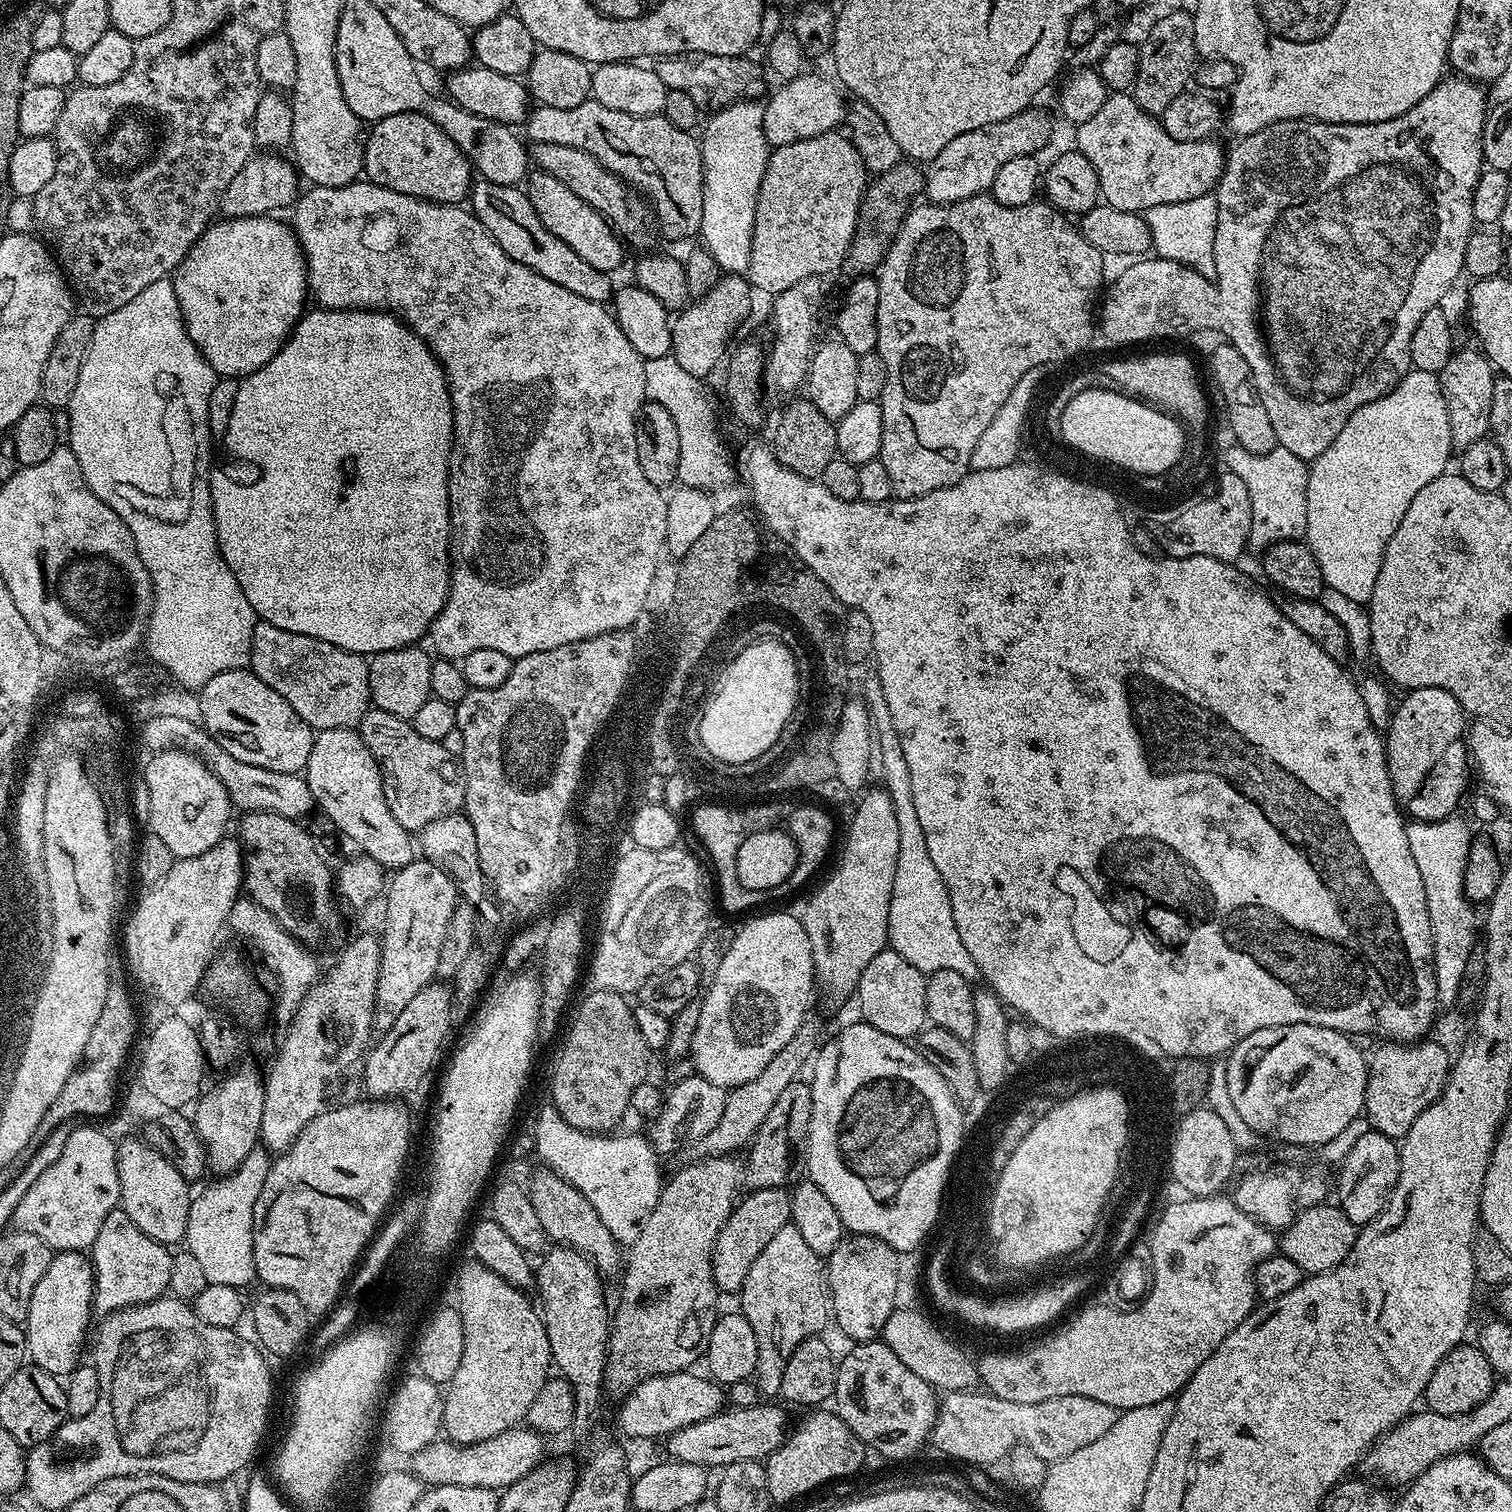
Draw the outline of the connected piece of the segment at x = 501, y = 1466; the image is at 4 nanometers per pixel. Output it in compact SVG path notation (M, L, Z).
M517 1426L494 1438L486 1438L477 1444L453 1444L447 1438L437 1439L436 1443L418 1450L411 1457L410 1468L425 1486L449 1484L450 1486L470 1486L471 1488L509 1488L518 1478L526 1478L530 1470L543 1464L545 1437L535 1428Z

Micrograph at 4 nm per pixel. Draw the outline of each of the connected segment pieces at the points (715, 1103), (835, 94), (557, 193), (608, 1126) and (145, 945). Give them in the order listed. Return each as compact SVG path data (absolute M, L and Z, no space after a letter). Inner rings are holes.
M691 1074L684 1080L677 1080L671 1085L672 1093L666 1099L654 1119L651 1121L650 1139L657 1153L676 1152L683 1144L695 1145L714 1126L718 1126L718 1118L722 1118L722 1110L726 1110L728 1092L719 1088L714 1082L706 1082L706 1078Z
M802 74L798 78L781 83L780 89L764 104L764 133L772 148L814 138L818 134L835 132L845 123L845 93L838 87L837 81L832 78L827 80L824 76L808 75Z
M533 171L527 177L526 191L530 198L530 206L534 206L542 226L546 226L550 234L562 238L562 242L566 242L566 246L570 246L570 250L574 250L574 254L579 254L587 264L594 266L594 270L615 273L615 268L624 260L626 248L610 221L602 213L594 210L594 206L582 202L582 198L578 198L574 190L569 190L549 172Z
M592 990L592 993L580 1004L568 1033L564 1036L564 1045L560 1048L560 1057L556 1060L556 1069L552 1072L552 1096L550 1103L574 1126L583 1132L608 1134L620 1124L620 1119L630 1112L629 1104L635 1087L647 1081L648 1059L650 1053L642 1033L638 1030L633 1005L627 1004L625 997L618 992Z
M225 838L219 840L214 846L210 846L210 850L206 850L206 854L198 854L194 858L176 858L173 859L170 866L170 874L166 874L166 878L162 878L160 884L151 885L147 889L148 892L136 904L136 909L132 912L132 917L128 920L128 925L124 928L124 948L128 951L128 964L132 967L132 976L149 992L152 996L157 996L164 1004L184 1004L199 989L204 982L204 973L207 972L210 961L213 959L214 951L212 947L216 944L216 935L223 929L228 922L228 915L232 912L232 907L236 900L241 899L242 889L244 888L244 849L236 838Z

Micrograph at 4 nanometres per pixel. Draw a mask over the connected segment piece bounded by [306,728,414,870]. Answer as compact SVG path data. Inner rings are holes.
M322 728L312 737L310 758L306 769L306 779L310 786L313 801L332 819L332 824L344 836L349 836L357 844L363 855L369 856L378 862L385 870L404 868L414 859L412 852L413 833L408 832L398 821L394 814L390 814L390 806L386 806L384 783L378 762L374 754L366 746L356 728Z

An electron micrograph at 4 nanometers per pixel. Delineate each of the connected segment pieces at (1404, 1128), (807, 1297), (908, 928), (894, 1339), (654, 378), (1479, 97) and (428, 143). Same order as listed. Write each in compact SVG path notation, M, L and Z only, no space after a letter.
M1432 1038L1419 1042L1380 1042L1368 1060L1368 1082L1363 1115L1375 1131L1402 1138L1414 1126L1414 1118L1439 1100L1448 1080L1450 1057Z
M792 1223L782 1226L746 1274L746 1282L738 1293L739 1311L743 1312L746 1322L754 1330L758 1341L758 1366L754 1382L761 1397L776 1398L780 1396L782 1374L790 1354L806 1338L819 1336L830 1324L832 1316L832 1294L828 1290L828 1270L825 1261L802 1238L798 1226Z
M891 746L884 752L883 787L892 796L894 814L898 818L898 870L894 870L894 890L890 898L888 919L888 944L891 951L902 954L910 966L931 974L938 970L954 970L962 978L976 982L981 979L974 958L970 958L962 938L958 938L958 926L954 926L954 910L950 910L950 894L942 874L930 859L926 850L926 834L918 826L918 814L914 811L914 794L910 794L910 770L902 758L899 747Z
M893 1309L880 1335L883 1342L909 1370L933 1388L945 1393L975 1389L980 1381L977 1363L971 1361L923 1312L921 1309Z
M674 356L645 359L646 398L651 402L664 406L678 427L680 435L680 458L678 476L684 476L686 482L705 487L714 482L729 480L730 468L733 461L724 452L722 438L716 428L714 404L710 400L704 385L699 379L684 372L678 366Z
M1448 74L1436 83L1434 90L1430 90L1430 94L1426 94L1426 98L1422 98L1422 102L1418 102L1418 106L1414 106L1410 110L1406 110L1406 114L1402 114L1398 118L1390 118L1386 122L1374 122L1373 124L1324 124L1321 120L1279 120L1254 134L1243 137L1237 143L1240 145L1233 152L1229 151L1227 153L1224 162L1224 173L1221 174L1220 182L1214 189L1214 195L1218 202L1218 226L1214 234L1214 262L1216 263L1214 283L1216 283L1216 292L1184 292L1183 286L1176 284L1175 278L1172 277L1172 271L1174 271L1172 261L1159 258L1151 258L1152 260L1148 260L1149 258L1137 259L1135 262L1129 263L1132 265L1113 282L1112 289L1108 293L1106 293L1107 291L1103 293L1102 303L1098 308L1099 335L1101 332L1108 339L1109 345L1112 346L1116 346L1119 340L1135 341L1143 336L1151 336L1154 342L1160 342L1160 332L1165 330L1180 328L1180 332L1188 332L1188 328L1204 328L1204 324L1216 324L1216 332L1222 333L1226 338L1232 336L1232 343L1237 347L1238 354L1248 356L1252 385L1256 387L1256 393L1262 402L1262 406L1266 406L1266 414L1270 414L1270 426L1274 426L1274 434L1277 435L1279 447L1290 450L1290 454L1298 454L1298 458L1302 458L1306 462L1316 460L1322 454L1322 450L1326 450L1326 446L1330 446L1330 442L1334 442L1334 438L1338 438L1338 430L1342 430L1342 426L1346 426L1350 414L1354 414L1362 406L1366 406L1370 402L1385 396L1410 371L1412 368L1410 338L1414 334L1414 330L1418 330L1418 322L1422 322L1422 314L1426 314L1426 310L1437 307L1441 303L1440 299L1447 294L1448 287L1464 272L1466 242L1474 231L1472 218L1474 186L1478 186L1478 178L1485 167L1482 134L1484 133L1484 118L1490 104L1489 101L1484 101L1484 92L1480 88L1483 87L1477 81L1468 80L1465 76L1459 74Z
M424 112L394 114L371 125L364 141L363 175L378 186L398 190L398 194L406 194L419 200L428 200L431 204L459 205L463 201L460 199L469 195L474 183L473 161Z

